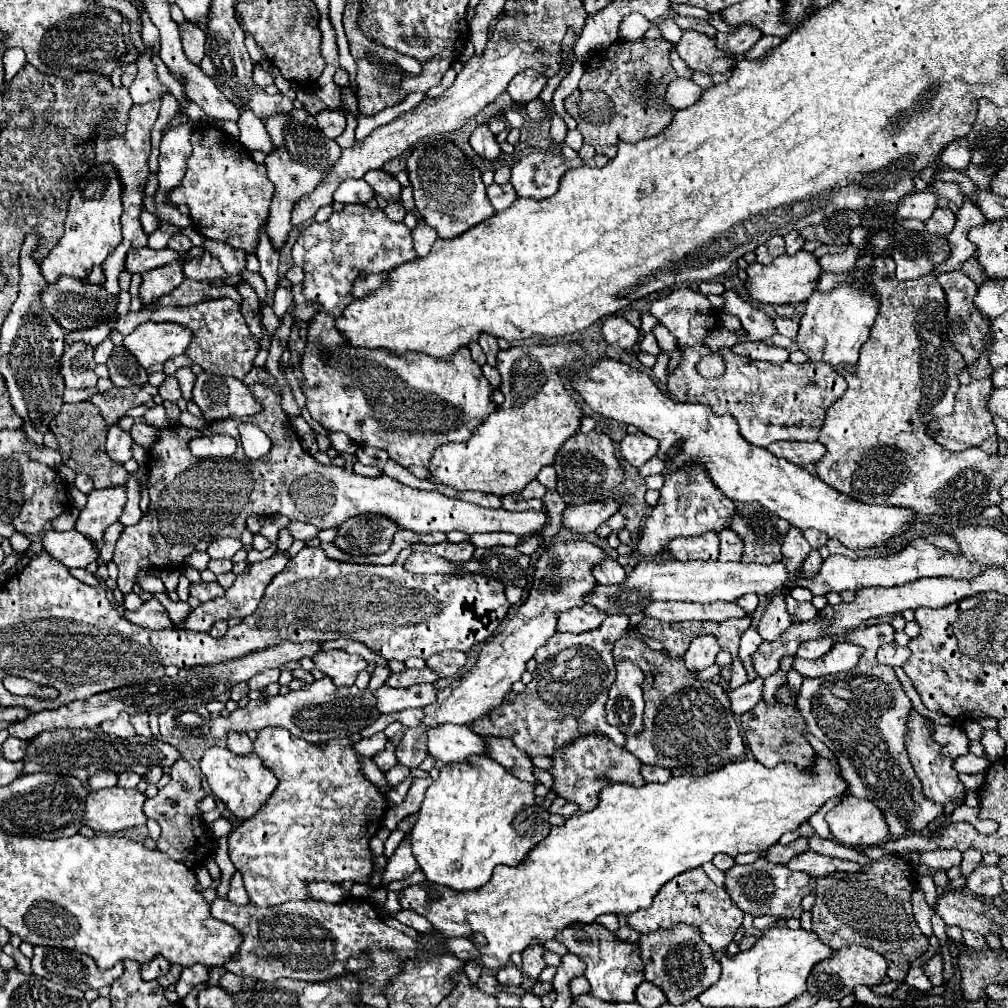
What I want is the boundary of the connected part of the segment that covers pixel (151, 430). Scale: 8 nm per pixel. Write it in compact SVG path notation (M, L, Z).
M135 422L133 428L131 428L131 438L133 438L133 442L139 444L139 446L143 446L145 450L149 450L149 446L157 440L157 436L159 436L159 428L149 426L149 424L145 424L145 422Z

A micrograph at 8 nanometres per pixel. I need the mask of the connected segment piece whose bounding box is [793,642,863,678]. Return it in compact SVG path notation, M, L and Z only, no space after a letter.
M835 642L831 652L827 652L827 656L819 658L819 660L803 660L803 658L795 658L793 668L801 674L801 676L809 676L809 678L817 678L817 676L829 676L829 674L837 674L837 672L847 672L851 668L857 666L859 658L863 654L863 648L859 648L857 644L851 642Z

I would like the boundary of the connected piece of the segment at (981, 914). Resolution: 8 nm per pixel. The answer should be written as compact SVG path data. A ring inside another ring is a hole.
M959 890L939 892L937 902L935 902L935 912L937 916L943 918L945 924L967 928L983 936L987 932L995 932L995 934L999 932L993 920L1007 922L1005 916L999 912L999 908L989 906L981 898L971 896L967 892L959 892Z

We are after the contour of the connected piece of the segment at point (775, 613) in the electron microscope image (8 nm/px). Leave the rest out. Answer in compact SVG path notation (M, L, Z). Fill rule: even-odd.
M777 594L773 596L771 604L767 606L767 612L759 622L759 634L763 640L777 640L791 626L791 622L793 620L785 608L785 596Z

